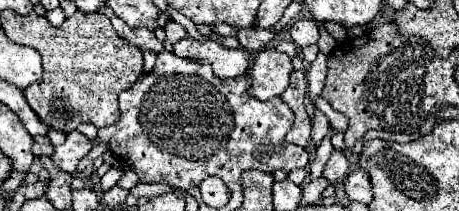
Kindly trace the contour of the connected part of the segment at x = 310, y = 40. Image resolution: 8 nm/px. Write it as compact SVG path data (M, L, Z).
M296 19L290 25L290 35L298 47L314 45L314 43L318 43L318 37L320 37L316 21L312 21L312 19Z

